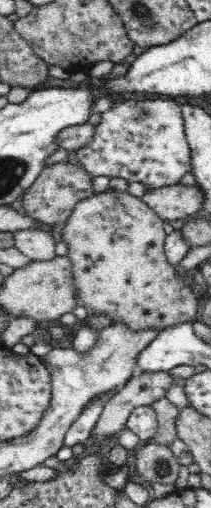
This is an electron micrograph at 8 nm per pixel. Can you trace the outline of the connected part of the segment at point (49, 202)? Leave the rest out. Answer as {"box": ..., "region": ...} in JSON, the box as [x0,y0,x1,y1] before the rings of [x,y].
{"box":[23,163,94,224],"region":[[[67,163],[49,165],[47,170],[41,172],[38,180],[23,194],[23,210],[29,216],[36,218],[44,224],[59,224],[69,218],[74,206],[82,200],[93,196],[91,181],[94,177],[89,175],[83,167]]]}

